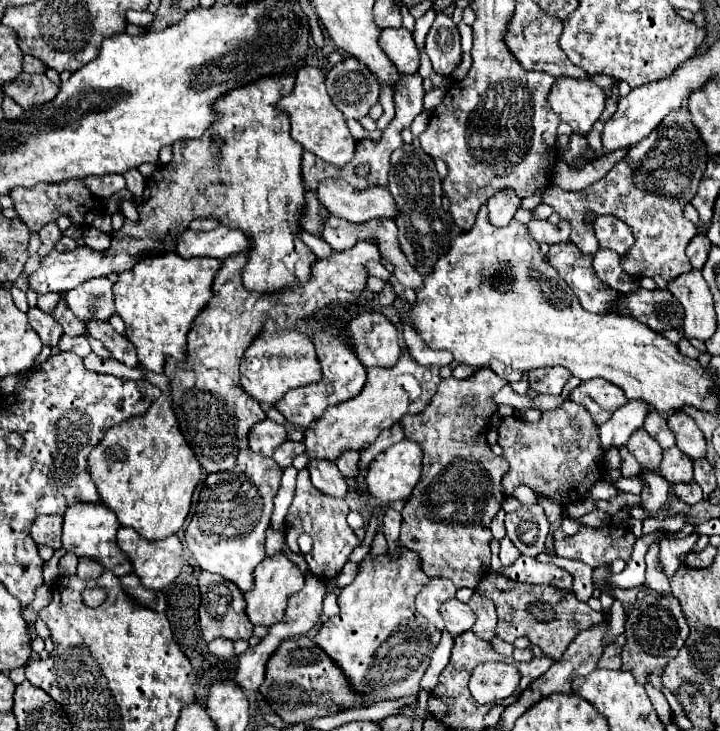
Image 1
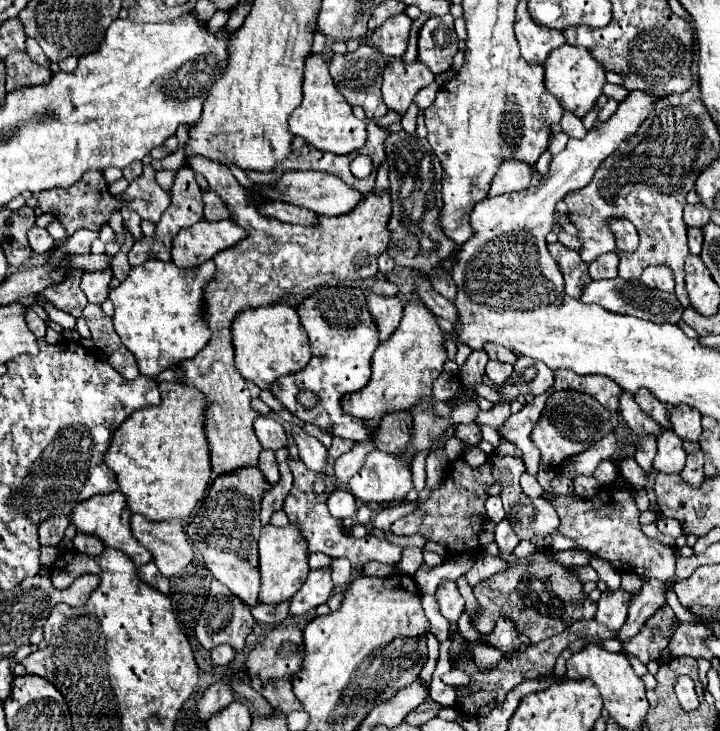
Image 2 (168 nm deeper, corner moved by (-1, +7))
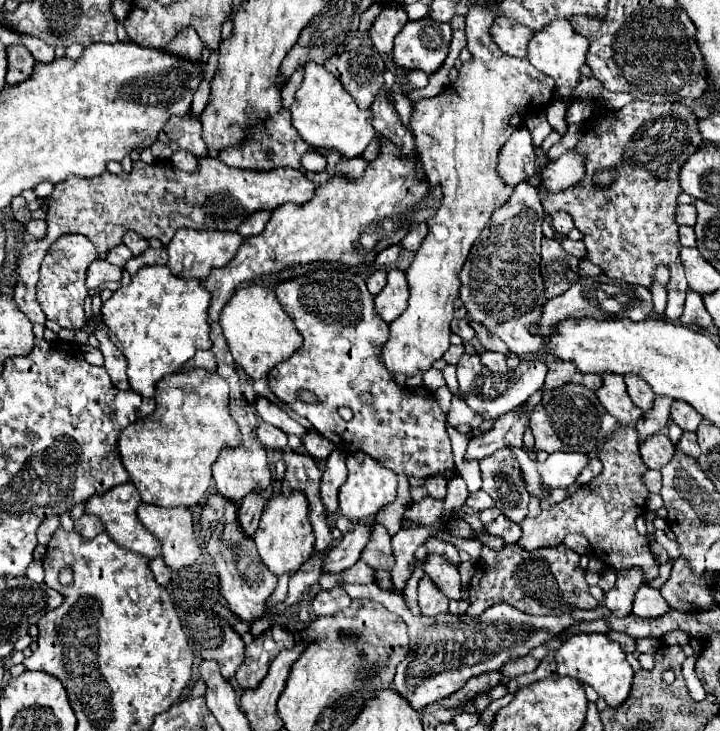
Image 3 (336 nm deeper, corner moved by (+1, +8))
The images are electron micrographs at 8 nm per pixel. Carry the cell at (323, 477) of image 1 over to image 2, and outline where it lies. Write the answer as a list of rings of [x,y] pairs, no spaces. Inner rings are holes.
[[[289,426],[289,434],[299,448],[299,458],[303,460],[303,464],[311,470],[321,472],[325,468],[325,462],[327,462],[327,448],[299,426]]]

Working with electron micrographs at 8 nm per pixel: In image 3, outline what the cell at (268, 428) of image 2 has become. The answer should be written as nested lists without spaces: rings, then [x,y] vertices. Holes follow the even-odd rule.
[[[261,423],[255,433],[257,433],[257,439],[261,441],[261,445],[267,449],[285,449],[287,447],[287,435],[269,423]]]

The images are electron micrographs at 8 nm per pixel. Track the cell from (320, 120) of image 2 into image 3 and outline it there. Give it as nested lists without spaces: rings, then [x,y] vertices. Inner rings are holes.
[[[317,63],[305,65],[303,83],[295,93],[295,101],[289,111],[293,127],[299,131],[305,143],[309,143],[311,147],[335,149],[345,157],[361,155],[375,135],[371,125],[371,111],[359,109],[351,95],[335,79],[335,75],[331,75],[323,65]]]

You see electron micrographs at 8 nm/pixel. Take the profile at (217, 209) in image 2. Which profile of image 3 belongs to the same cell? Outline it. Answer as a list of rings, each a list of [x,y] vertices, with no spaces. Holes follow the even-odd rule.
[[[213,157],[201,159],[195,173],[179,171],[171,163],[163,167],[157,163],[147,165],[143,161],[135,161],[131,173],[113,175],[105,171],[103,175],[91,179],[65,179],[63,183],[55,185],[47,201],[47,237],[27,243],[19,253],[15,301],[31,323],[45,323],[45,313],[41,311],[35,297],[35,285],[39,281],[39,267],[43,261],[41,255],[45,255],[47,245],[63,235],[81,233],[89,237],[99,253],[107,253],[111,247],[119,245],[125,231],[135,231],[145,239],[157,237],[163,245],[167,245],[175,231],[181,227],[235,231],[245,217],[259,209],[275,209],[285,203],[303,205],[311,201],[315,189],[317,185],[313,181],[291,167],[271,171],[243,171],[227,167]]]

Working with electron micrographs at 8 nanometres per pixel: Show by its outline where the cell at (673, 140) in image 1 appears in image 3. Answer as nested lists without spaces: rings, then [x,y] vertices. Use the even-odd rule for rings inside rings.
[[[635,99],[619,111],[605,109],[599,101],[595,101],[595,113],[585,125],[583,139],[575,145],[575,149],[583,151],[583,155],[587,157],[585,179],[569,187],[565,193],[547,195],[547,203],[543,203],[549,215],[553,215],[555,211],[567,211],[573,217],[575,227],[585,235],[583,243],[587,245],[587,259],[599,265],[607,277],[615,277],[631,285],[649,287],[653,269],[659,263],[665,263],[671,269],[671,281],[666,285],[668,306],[665,309],[665,316],[669,321],[677,321],[681,317],[687,295],[687,281],[679,259],[679,225],[675,221],[677,197],[681,195],[679,173],[689,155],[693,155],[701,145],[703,137],[699,133],[697,115],[681,101],[665,101],[661,105],[655,105]]]

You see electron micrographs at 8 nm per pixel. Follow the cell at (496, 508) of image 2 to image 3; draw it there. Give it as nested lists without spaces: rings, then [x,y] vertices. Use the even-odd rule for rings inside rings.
[[[477,491],[477,493],[469,493],[467,505],[471,509],[475,509],[475,511],[485,511],[485,509],[493,509],[495,507],[495,501],[485,491]]]

